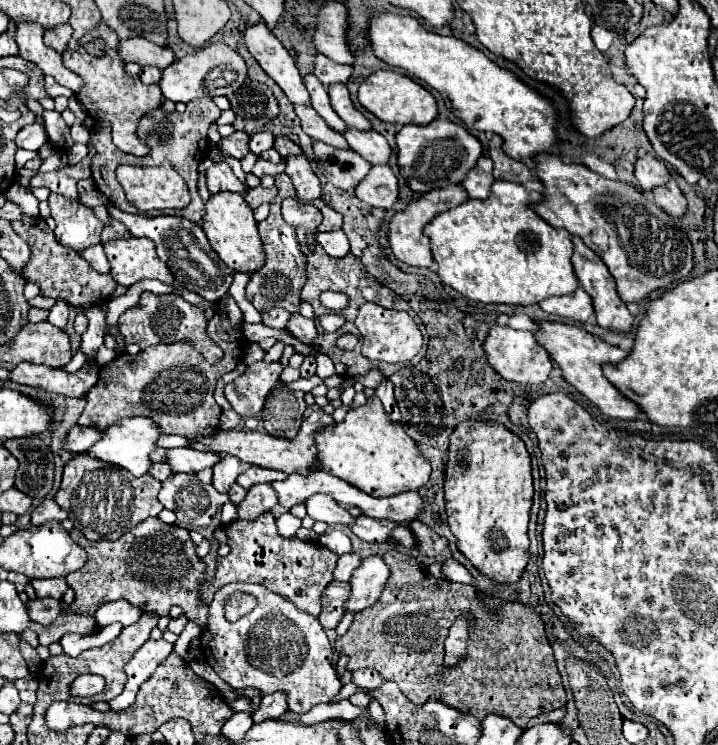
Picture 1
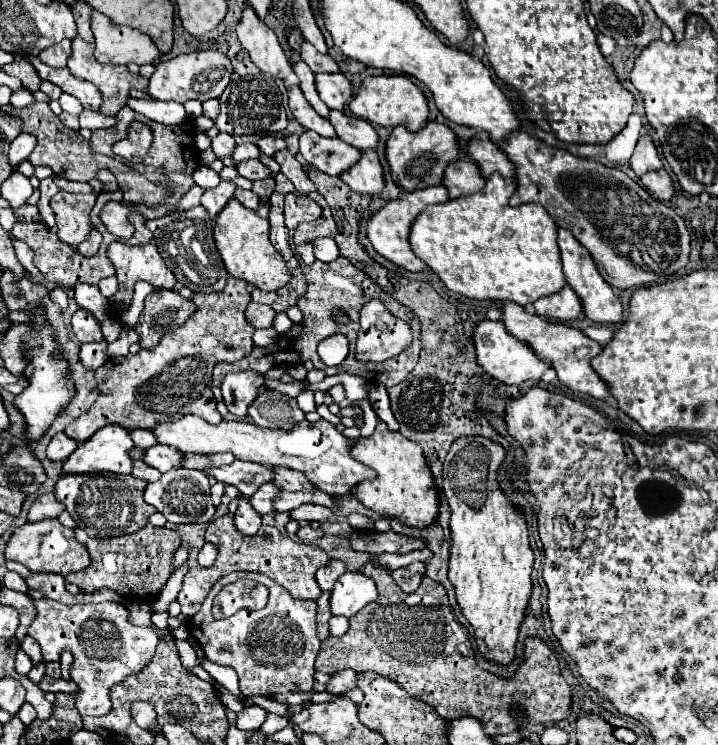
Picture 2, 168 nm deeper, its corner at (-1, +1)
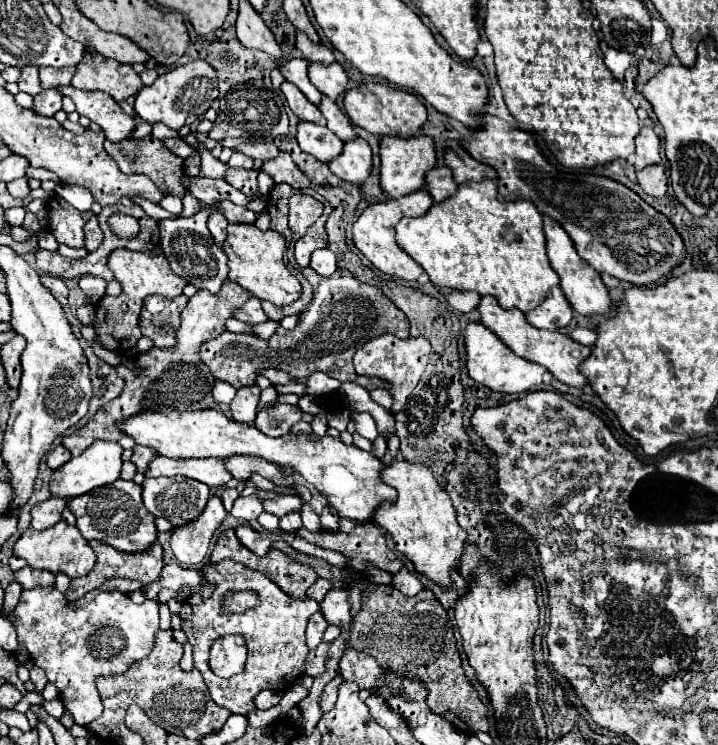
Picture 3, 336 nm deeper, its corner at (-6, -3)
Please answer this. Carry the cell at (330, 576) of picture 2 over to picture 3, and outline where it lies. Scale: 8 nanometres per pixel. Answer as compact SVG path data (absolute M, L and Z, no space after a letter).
M318 578L310 588L308 588L308 592L306 592L306 596L308 598L314 598L314 600L322 600L324 596L326 596L326 592L332 588L332 582L330 580L326 580L326 578Z

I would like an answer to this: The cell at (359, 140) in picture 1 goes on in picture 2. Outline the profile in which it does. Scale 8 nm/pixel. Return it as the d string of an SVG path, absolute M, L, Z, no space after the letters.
M339 110L329 112L329 122L333 124L337 138L341 138L343 142L355 146L357 150L369 150L369 148L375 150L379 138L369 122L361 118L351 118Z

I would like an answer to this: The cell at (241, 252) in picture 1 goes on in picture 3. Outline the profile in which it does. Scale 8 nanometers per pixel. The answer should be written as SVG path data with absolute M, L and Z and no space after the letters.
M228 224L228 236L222 244L222 250L228 256L228 278L260 300L270 300L276 306L288 306L300 298L302 286L284 266L284 248L286 238L274 230L258 230L256 224Z

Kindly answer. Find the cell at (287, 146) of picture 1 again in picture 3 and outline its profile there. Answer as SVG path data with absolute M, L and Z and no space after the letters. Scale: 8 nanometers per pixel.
M248 142L248 144L236 146L236 150L246 152L246 156L252 156L254 160L260 160L260 162L264 162L268 158L276 158L280 154L276 144L272 144L272 142Z

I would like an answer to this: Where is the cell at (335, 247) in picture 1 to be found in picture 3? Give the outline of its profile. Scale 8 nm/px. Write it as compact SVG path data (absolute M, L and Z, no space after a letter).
M320 248L320 250L314 250L312 252L312 260L310 260L310 266L322 274L322 276L330 276L336 272L338 264L336 264L336 256L330 248Z

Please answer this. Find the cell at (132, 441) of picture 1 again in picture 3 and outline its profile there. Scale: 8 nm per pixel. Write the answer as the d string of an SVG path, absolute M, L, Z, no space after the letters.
M96 440L94 444L90 444L90 448L86 448L86 452L82 452L80 456L74 456L70 462L54 470L54 476L50 480L50 492L60 498L70 498L118 480L122 470L122 452L124 448L114 440Z

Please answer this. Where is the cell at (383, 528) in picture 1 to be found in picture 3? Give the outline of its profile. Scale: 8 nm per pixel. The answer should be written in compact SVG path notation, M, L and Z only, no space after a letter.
M278 496L274 500L264 500L264 508L266 512L280 516L286 516L290 512L300 512L304 506L304 502L298 496Z

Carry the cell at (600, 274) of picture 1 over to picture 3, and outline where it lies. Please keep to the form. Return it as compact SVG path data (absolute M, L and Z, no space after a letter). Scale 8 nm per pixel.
M544 216L544 230L546 230L546 248L548 248L548 258L552 268L558 272L560 276L560 288L564 290L570 306L584 316L596 316L596 314L610 314L612 310L612 298L608 288L604 286L602 278L598 272L594 272L594 268L590 268L576 252L574 242L570 240L570 236L564 232L564 228L556 222L550 220L548 216Z

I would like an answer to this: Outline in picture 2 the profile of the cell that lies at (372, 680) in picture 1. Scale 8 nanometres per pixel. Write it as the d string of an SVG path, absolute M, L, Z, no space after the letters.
M341 670L341 672L335 672L331 676L331 680L327 682L327 692L329 694L345 694L349 692L351 688L355 688L355 676L357 672L355 670Z

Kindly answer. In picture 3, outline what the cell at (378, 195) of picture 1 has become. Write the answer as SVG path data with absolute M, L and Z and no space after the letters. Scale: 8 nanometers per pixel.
M350 140L338 160L332 160L330 170L352 184L362 184L372 174L372 150L366 140Z

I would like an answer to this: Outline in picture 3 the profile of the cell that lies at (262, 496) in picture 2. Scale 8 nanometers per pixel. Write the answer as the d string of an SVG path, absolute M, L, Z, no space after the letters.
M256 494L246 496L246 498L242 498L242 496L240 496L240 498L234 502L234 508L232 508L232 514L234 514L236 518L246 520L246 522L256 520L262 512L264 512L262 500L260 500Z

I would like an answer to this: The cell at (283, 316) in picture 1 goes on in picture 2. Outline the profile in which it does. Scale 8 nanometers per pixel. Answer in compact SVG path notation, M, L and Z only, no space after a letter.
M251 302L245 308L245 318L249 320L249 324L253 324L253 328L271 328L275 312L273 312L273 308L269 308L265 304Z

